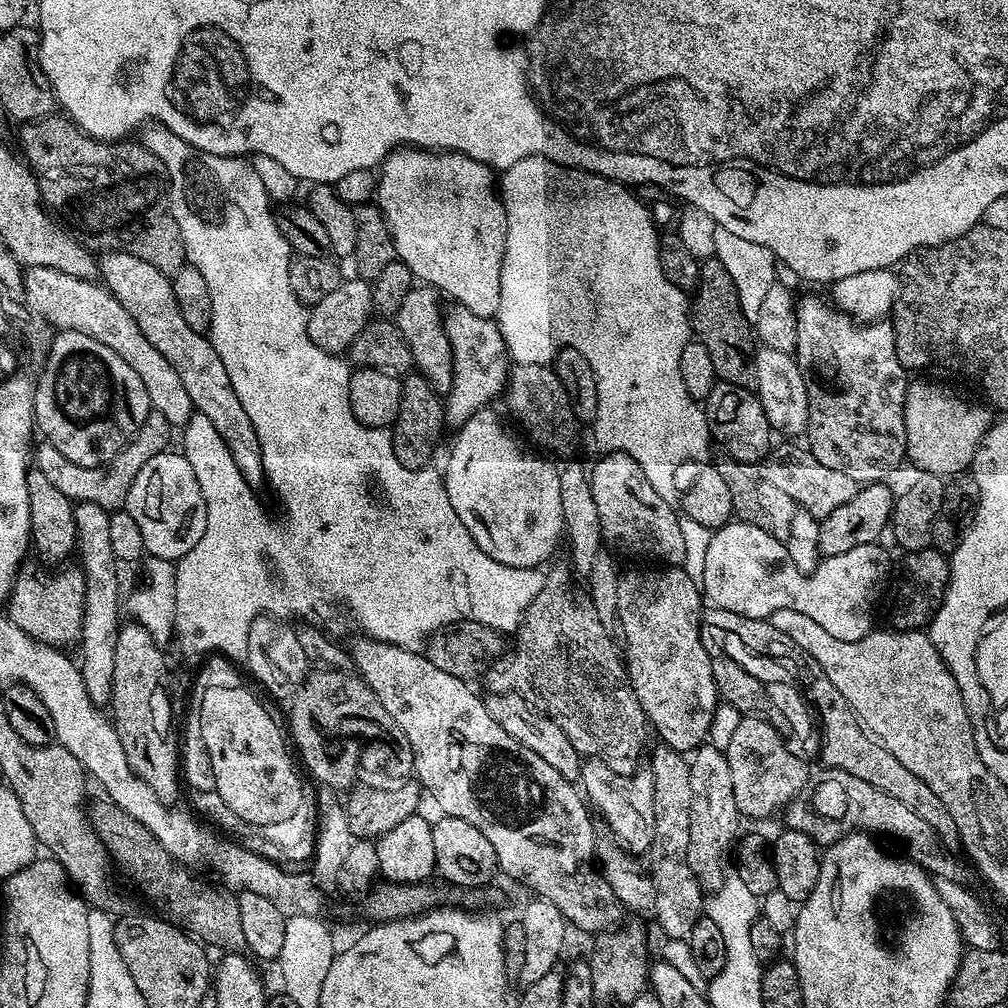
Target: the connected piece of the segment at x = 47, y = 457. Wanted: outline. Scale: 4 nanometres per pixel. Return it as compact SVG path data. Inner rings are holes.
M153 410L137 427L136 433L124 445L123 450L105 464L78 466L70 462L70 458L66 458L62 450L58 450L53 444L40 442L40 445L37 443L34 448L34 467L42 470L47 480L73 502L94 502L94 506L109 510L123 509L128 503L130 486L134 486L134 478L138 478L138 470L142 470L142 466L150 462L154 454L169 451L171 444L168 443L172 440L172 432L173 424L162 413Z

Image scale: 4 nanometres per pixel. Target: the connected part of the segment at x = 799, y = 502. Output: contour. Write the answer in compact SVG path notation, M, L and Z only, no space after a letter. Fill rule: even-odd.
M796 442L777 443L763 460L759 461L758 476L763 483L778 486L803 511L806 511L821 521L826 519L830 510L838 510L838 506L850 502L858 491L858 482L838 470L830 470L830 466L822 466L818 458L807 447L799 448ZM777 447L777 448L776 448Z

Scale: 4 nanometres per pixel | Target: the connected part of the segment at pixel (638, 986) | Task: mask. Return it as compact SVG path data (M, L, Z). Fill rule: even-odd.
M632 920L625 928L613 927L595 937L596 945L586 956L590 966L590 978L594 982L596 1004L622 1004L629 1006L650 984L650 959L648 960L648 936L638 921Z

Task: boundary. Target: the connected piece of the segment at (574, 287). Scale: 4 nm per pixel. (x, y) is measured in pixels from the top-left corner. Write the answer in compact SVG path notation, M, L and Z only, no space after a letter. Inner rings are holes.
M527 156L518 162L514 162L514 166L503 169L502 175L498 180L498 195L504 202L506 210L506 250L502 258L502 282L500 283L500 311L498 313L498 323L500 325L500 333L504 339L504 345L508 347L508 355L512 364L547 364L551 365L556 359L556 353L561 348L567 346L578 350L586 358L586 362L590 362L590 366L594 370L594 378L598 386L598 406L596 407L596 419L594 427L596 427L596 444L607 452L625 452L642 466L642 471L646 474L647 481L657 490L662 498L668 501L675 501L678 496L678 488L676 492L676 475L680 472L680 467L687 460L700 460L708 452L708 444L710 445L710 433L708 430L708 418L705 409L701 407L694 397L686 390L686 382L682 382L682 370L680 369L680 359L682 358L682 350L688 345L690 339L690 300L681 288L676 288L674 282L670 282L670 278L666 278L666 274L662 274L662 262L658 262L658 246L660 245L660 236L658 235L657 225L652 223L647 208L644 207L643 199L631 196L629 189L623 183L615 180L607 180L604 176L594 176L591 172L583 171L579 168L566 168L563 164L556 164L552 160L547 160L545 156Z

